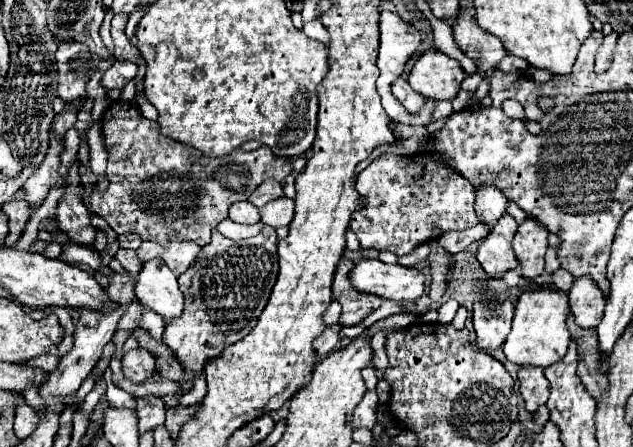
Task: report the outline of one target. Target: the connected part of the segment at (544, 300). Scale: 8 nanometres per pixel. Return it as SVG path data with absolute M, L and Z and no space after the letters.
M540 289L522 293L516 305L516 313L512 319L512 331L504 343L504 355L514 365L532 365L532 367L550 367L568 351L568 329L564 325L564 317L568 315L568 295L558 291L552 293L552 289Z

